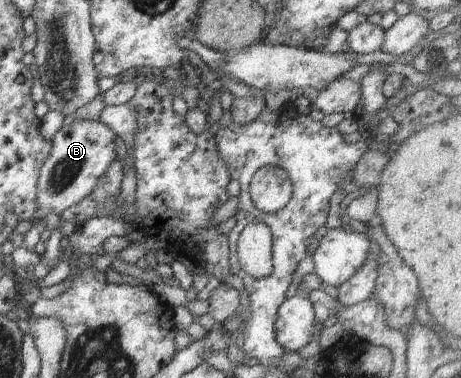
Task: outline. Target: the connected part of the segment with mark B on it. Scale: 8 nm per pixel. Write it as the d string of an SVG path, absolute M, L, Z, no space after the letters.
M99 120L74 121L63 126L50 141L52 143L49 157L45 160L37 182L36 211L31 219L35 222L24 235L22 247L35 251L41 234L45 229L43 217L47 214L61 214L68 207L84 200L95 189L101 177L115 160L115 138L117 136L109 127Z

